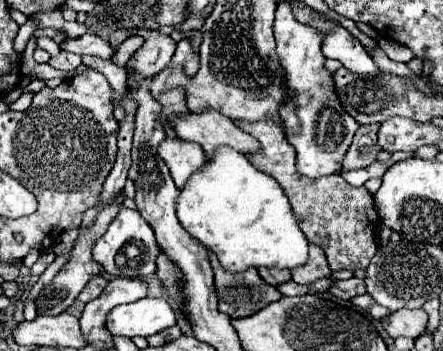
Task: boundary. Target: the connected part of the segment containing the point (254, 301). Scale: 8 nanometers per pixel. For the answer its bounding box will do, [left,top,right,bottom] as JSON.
[208,251,282,317]

